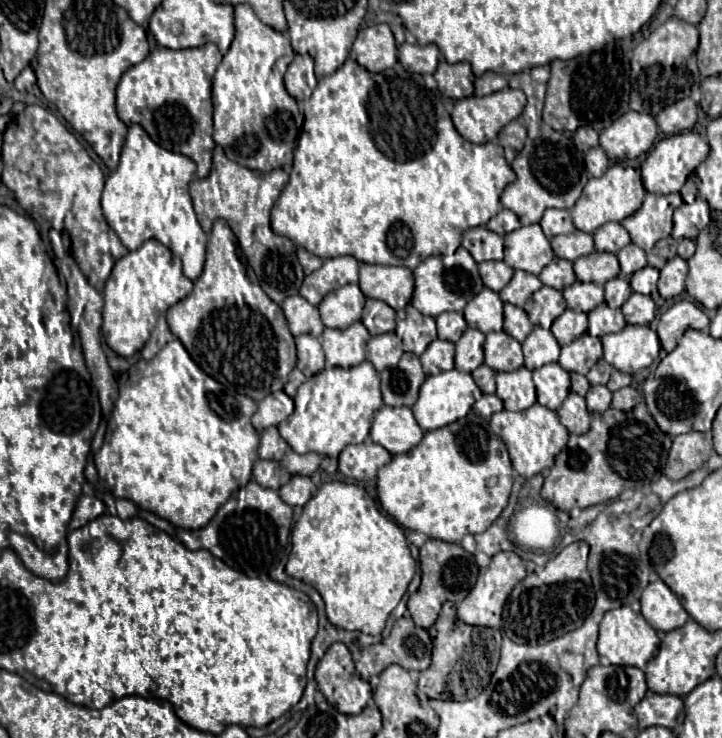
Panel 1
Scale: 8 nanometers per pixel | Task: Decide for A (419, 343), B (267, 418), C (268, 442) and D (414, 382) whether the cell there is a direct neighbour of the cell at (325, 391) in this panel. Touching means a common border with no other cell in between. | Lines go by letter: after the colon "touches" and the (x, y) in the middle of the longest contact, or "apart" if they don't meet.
A: apart
B: touches (290, 413)
C: touches (282, 437)
D: touches (380, 388)

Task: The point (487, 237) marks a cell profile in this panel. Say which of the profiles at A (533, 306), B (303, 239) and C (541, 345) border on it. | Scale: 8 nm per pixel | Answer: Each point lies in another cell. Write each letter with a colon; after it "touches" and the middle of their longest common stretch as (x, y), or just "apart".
A: apart
B: touches (468, 229)
C: apart

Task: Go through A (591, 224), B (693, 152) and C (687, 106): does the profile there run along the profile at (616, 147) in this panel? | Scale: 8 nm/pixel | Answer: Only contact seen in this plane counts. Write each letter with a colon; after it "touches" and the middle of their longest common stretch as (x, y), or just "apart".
A: touches (619, 161)
B: touches (652, 146)
C: touches (657, 125)

